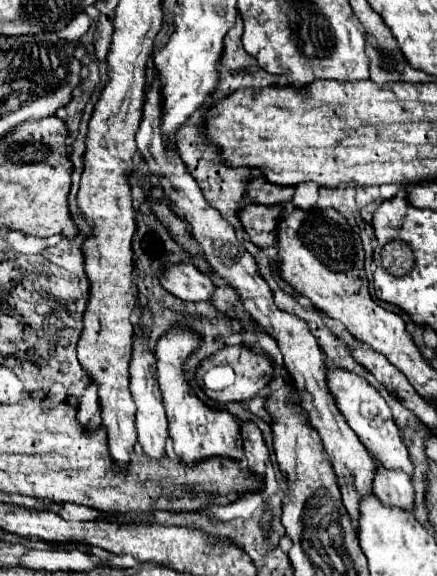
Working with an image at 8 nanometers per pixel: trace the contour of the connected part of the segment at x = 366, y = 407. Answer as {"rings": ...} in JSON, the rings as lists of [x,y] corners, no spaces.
{"rings":[[[328,365],[326,381],[328,381],[330,395],[334,397],[334,403],[338,405],[338,411],[344,415],[344,419],[354,429],[354,433],[360,437],[360,441],[370,451],[370,455],[378,463],[382,463],[382,467],[392,469],[392,471],[404,471],[408,477],[412,477],[414,465],[412,465],[412,461],[408,457],[408,449],[406,449],[406,445],[402,441],[400,429],[394,423],[392,411],[386,405],[386,401],[382,399],[382,395],[370,383],[366,383],[366,379],[358,377],[356,373],[352,373],[352,371],[344,369],[344,367]]]}

